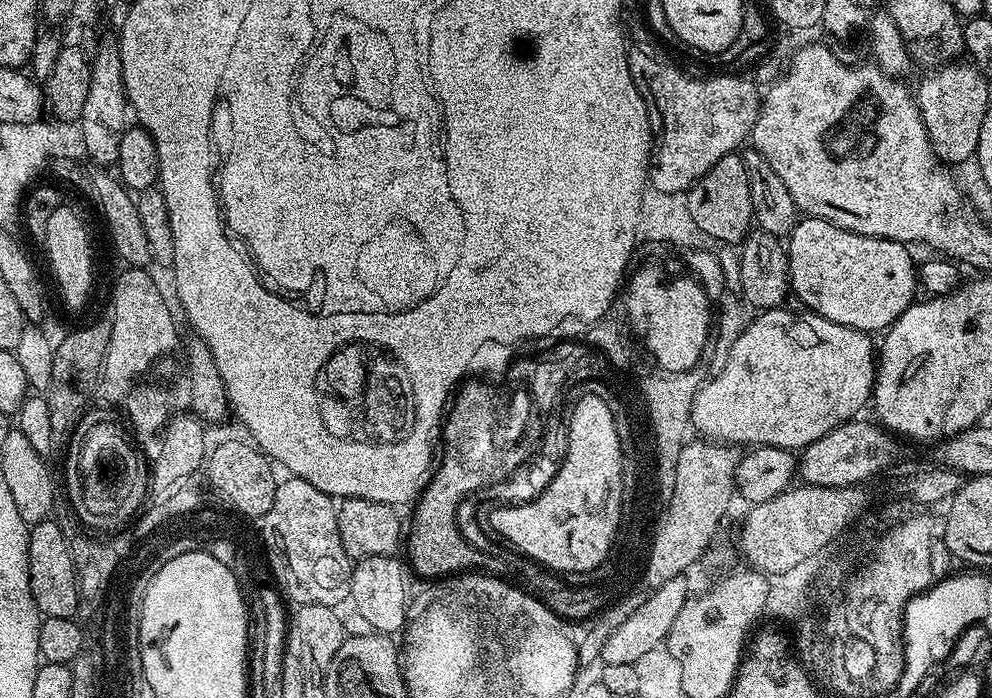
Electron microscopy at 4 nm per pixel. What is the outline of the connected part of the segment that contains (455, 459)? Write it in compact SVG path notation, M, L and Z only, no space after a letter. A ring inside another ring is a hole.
M471 380L459 385L447 409L442 424L444 457L441 460L439 457L428 483L424 485L424 491L415 501L412 529L406 532L407 563L410 568L412 563L413 570L425 576L428 582L481 567L484 557L460 532L456 521L458 506L466 497L479 493L483 484L491 485L493 478L504 476L525 454L524 448L512 448L512 444L516 444L516 436L500 436L500 440L492 440L492 436L480 436L480 408L488 408L488 412L492 412L492 408L505 399L501 386L487 388ZM480 400L484 400L484 404L480 404ZM504 440L508 440L508 444L504 444Z

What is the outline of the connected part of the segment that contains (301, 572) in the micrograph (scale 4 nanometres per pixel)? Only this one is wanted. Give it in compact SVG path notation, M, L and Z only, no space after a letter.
M295 478L281 479L276 486L274 506L259 521L258 532L270 540L268 564L280 583L279 591L293 605L335 604L351 597L354 561L348 557L338 534L337 505L333 497Z

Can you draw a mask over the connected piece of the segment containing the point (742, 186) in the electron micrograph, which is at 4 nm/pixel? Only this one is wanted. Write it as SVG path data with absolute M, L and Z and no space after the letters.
M739 155L723 156L721 160L714 162L714 166L710 166L708 173L688 189L686 199L690 210L690 218L694 218L698 230L702 230L704 235L713 242L721 240L724 244L739 245L753 227L750 178L748 177L748 168Z

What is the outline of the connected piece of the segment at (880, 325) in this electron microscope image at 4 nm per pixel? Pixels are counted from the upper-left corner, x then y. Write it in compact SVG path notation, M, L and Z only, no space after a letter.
M804 216L797 219L786 247L791 291L807 311L830 322L880 334L913 304L917 295L917 265L912 265L911 251L896 240L854 234L817 216Z

